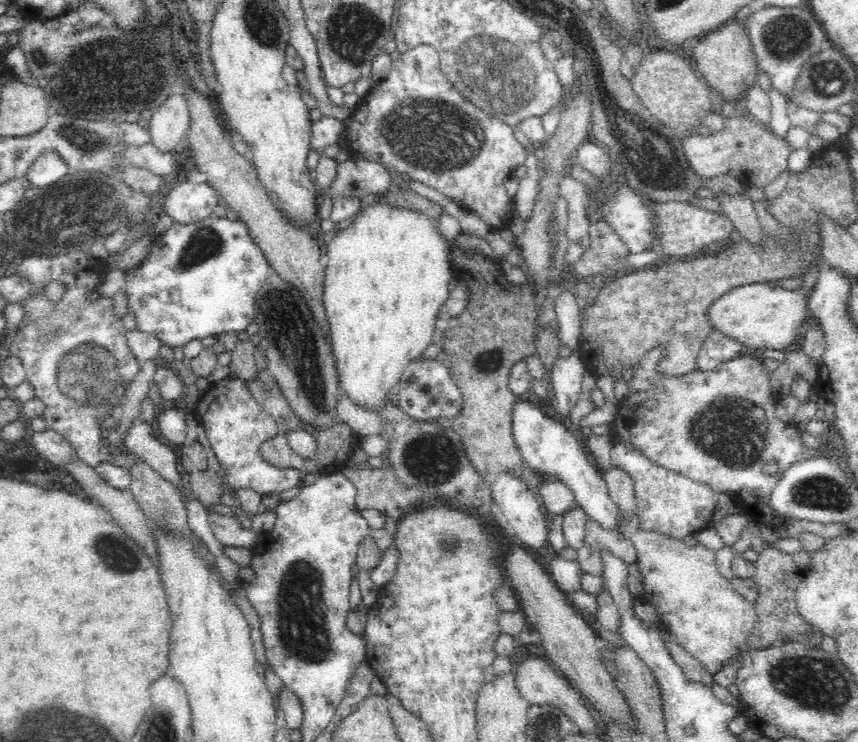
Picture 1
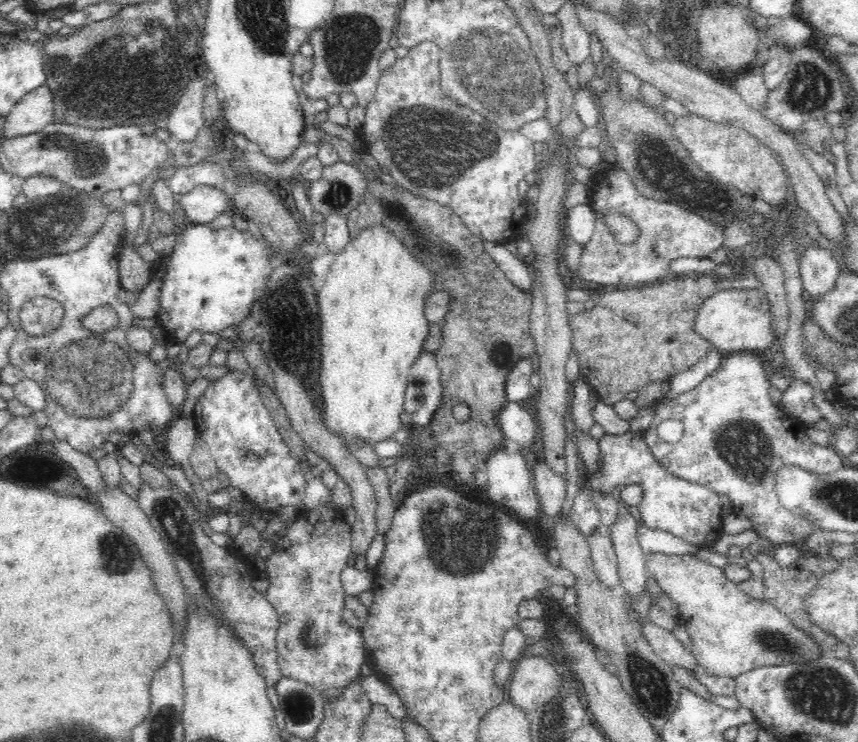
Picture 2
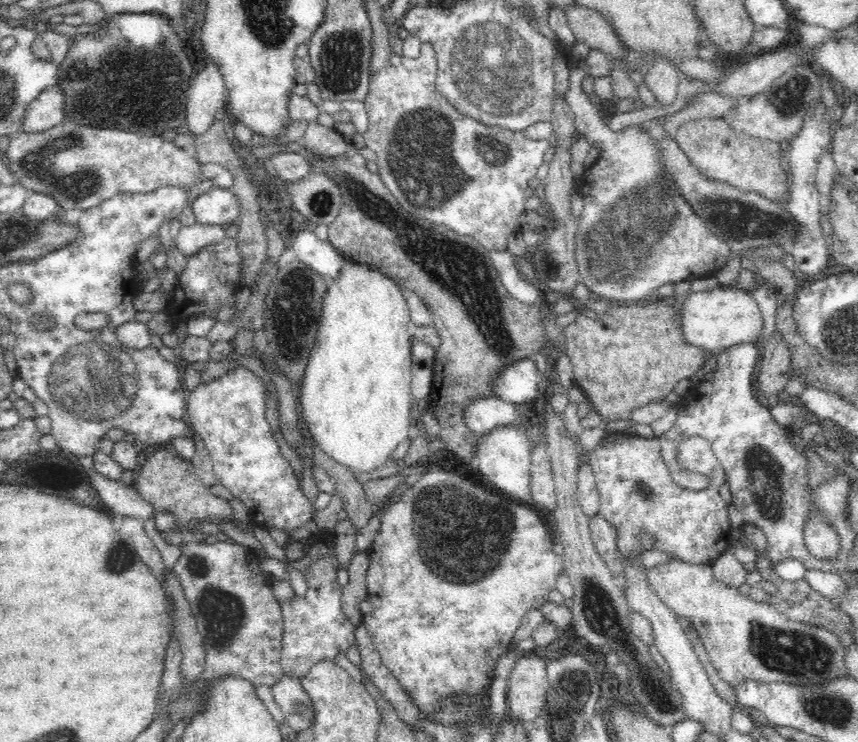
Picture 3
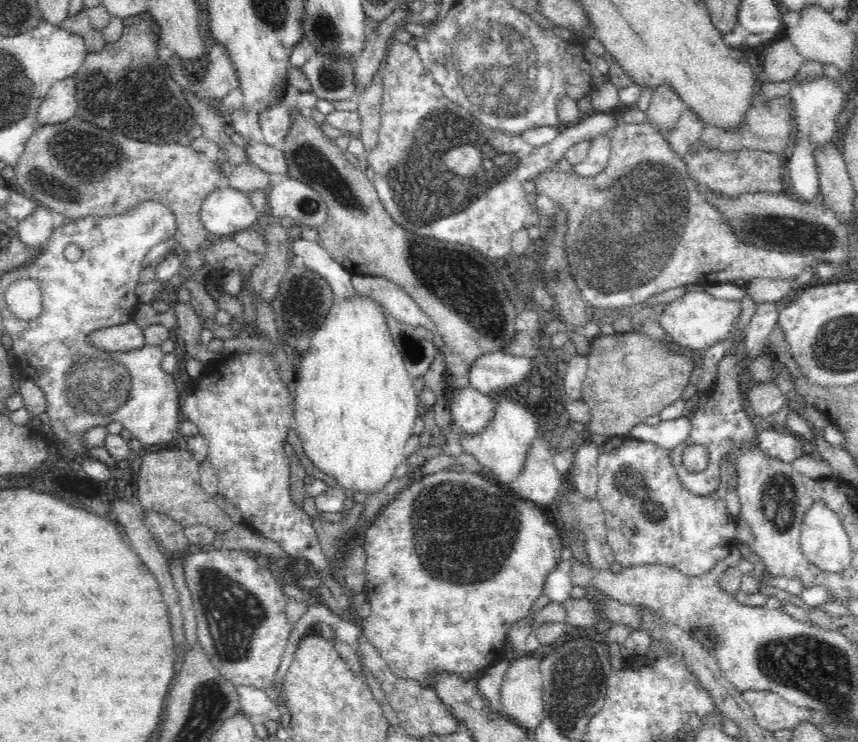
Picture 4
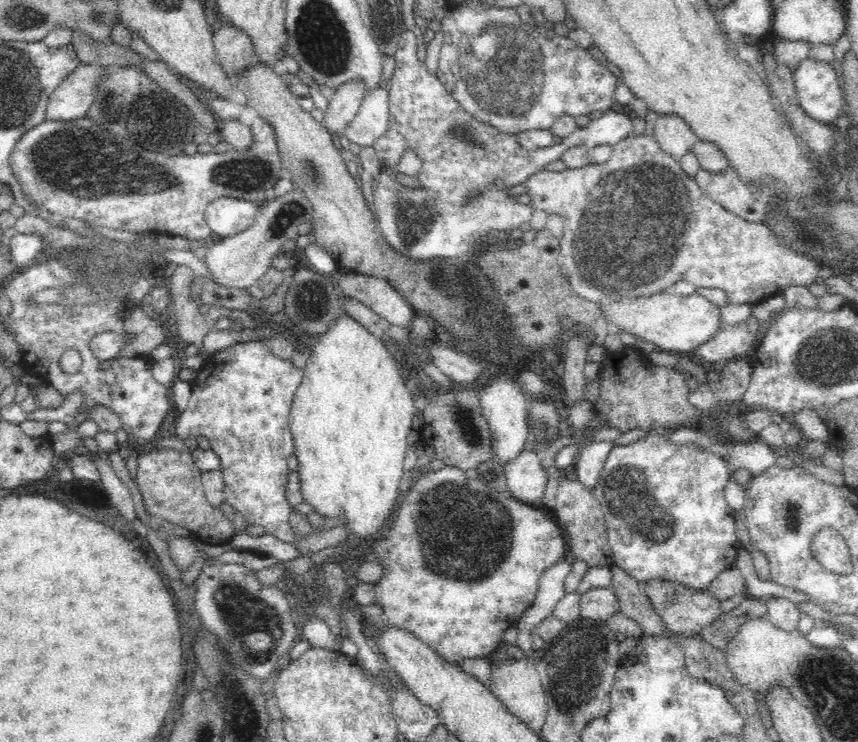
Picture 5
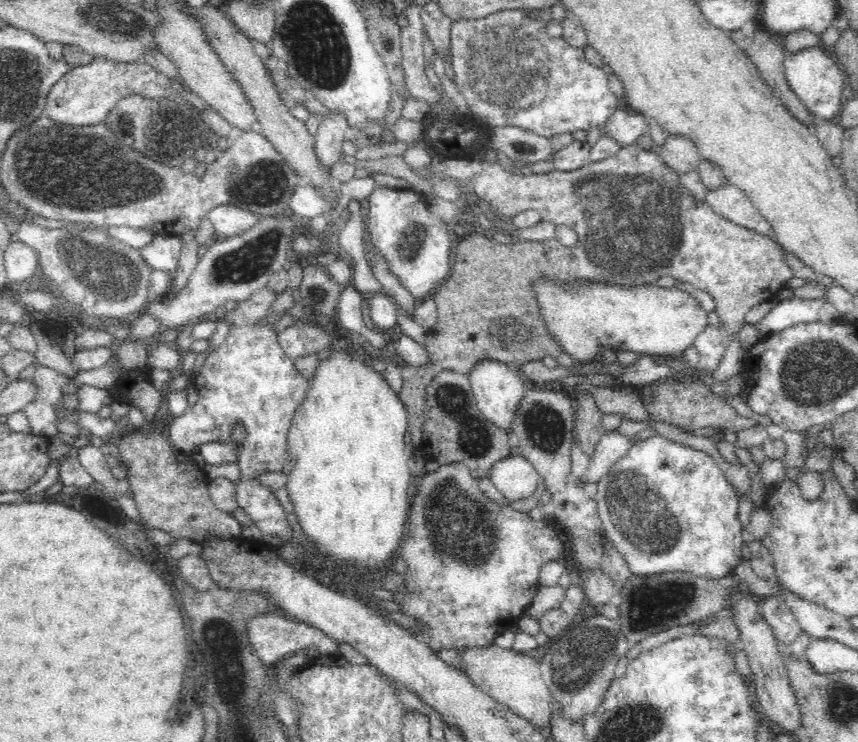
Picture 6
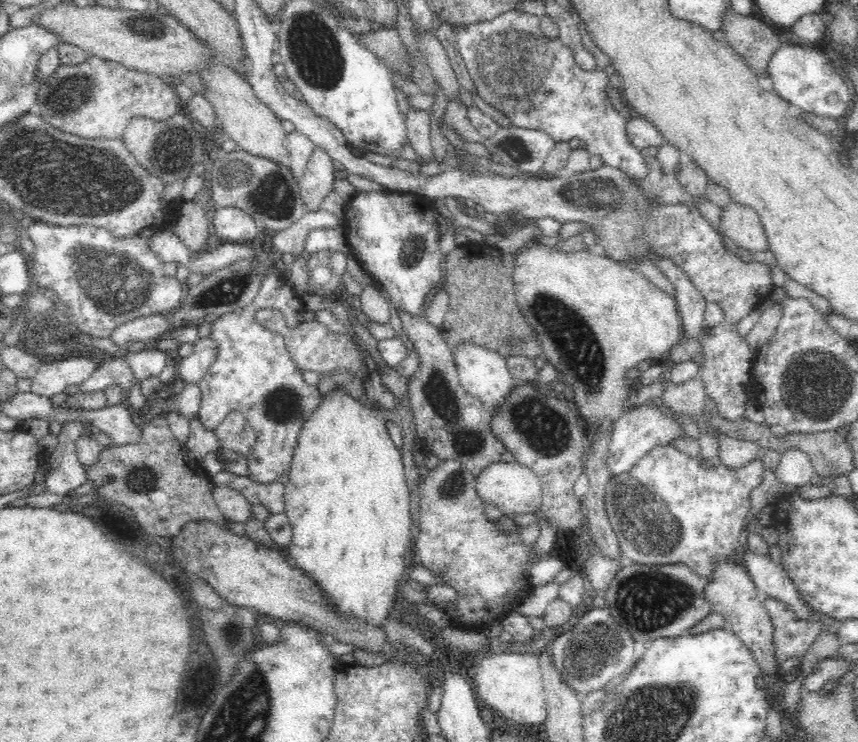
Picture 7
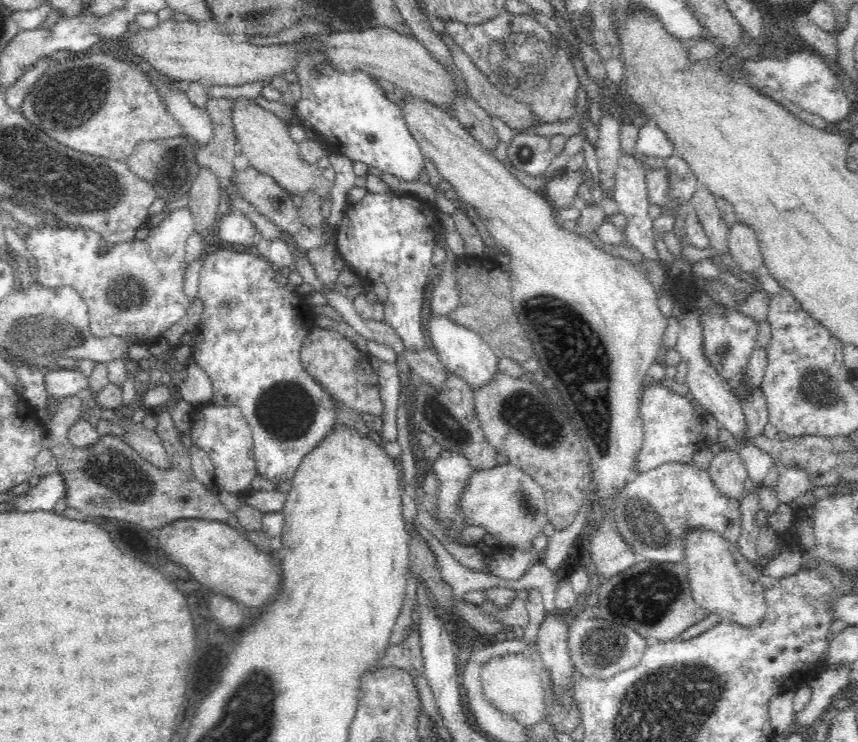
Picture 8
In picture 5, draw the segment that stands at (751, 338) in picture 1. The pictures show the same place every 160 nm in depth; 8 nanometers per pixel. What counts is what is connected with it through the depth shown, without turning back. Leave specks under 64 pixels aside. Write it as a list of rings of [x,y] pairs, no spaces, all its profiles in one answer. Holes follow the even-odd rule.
[[[660,292],[628,302],[609,302],[601,305],[604,320],[610,329],[618,333],[623,330],[635,338],[653,342],[655,350],[658,351],[693,351],[710,340],[720,326],[720,307],[716,307],[697,292],[688,297],[677,296],[673,292]]]

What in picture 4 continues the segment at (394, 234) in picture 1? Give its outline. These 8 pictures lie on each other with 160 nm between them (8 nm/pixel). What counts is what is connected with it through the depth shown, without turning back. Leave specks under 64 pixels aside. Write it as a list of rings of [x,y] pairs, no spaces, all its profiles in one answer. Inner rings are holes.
[[[356,294],[352,299],[334,298],[331,310],[326,315],[326,318],[324,318],[322,326],[319,326],[318,330],[314,333],[308,350],[299,358],[300,364],[297,368],[297,379],[295,380],[294,427],[304,448],[305,455],[308,456],[308,460],[318,470],[332,476],[336,480],[336,484],[339,484],[343,490],[350,490],[352,494],[354,492],[365,492],[368,497],[370,494],[374,494],[374,492],[380,492],[394,478],[396,468],[405,462],[404,448],[406,448],[406,442],[414,435],[414,420],[422,413],[418,397],[419,384],[407,372],[405,363],[390,336],[383,312],[389,314],[386,308],[378,305],[370,297]]]

